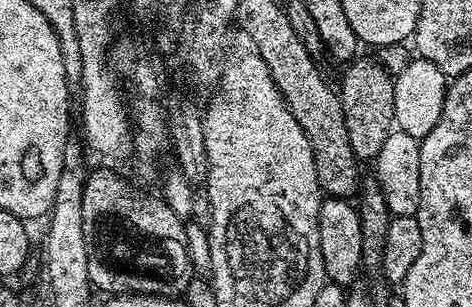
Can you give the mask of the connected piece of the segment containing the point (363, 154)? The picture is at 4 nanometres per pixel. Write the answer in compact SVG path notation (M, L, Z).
M357 59L348 66L345 78L339 84L339 96L343 115L347 123L347 139L351 143L351 151L355 151L358 162L372 162L383 151L383 143L387 143L390 133L394 132L395 95L393 94L394 78L376 60L361 61Z

